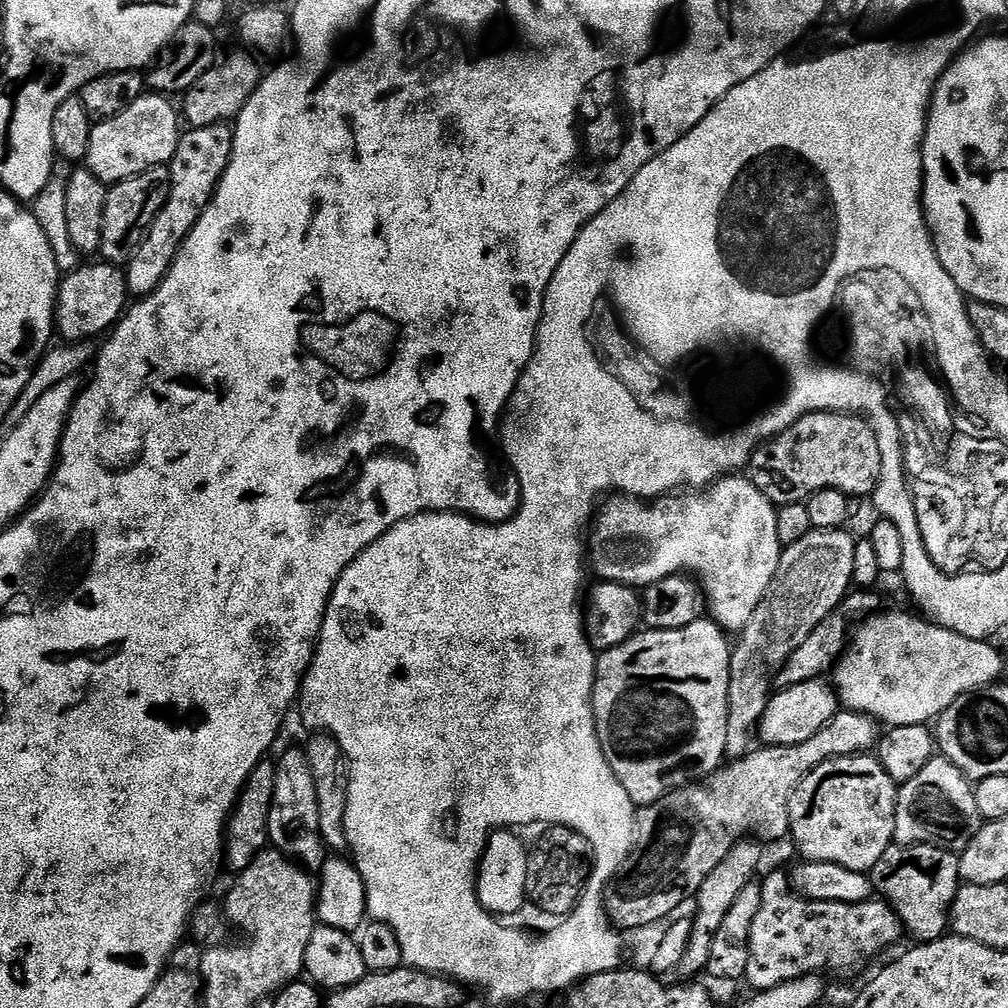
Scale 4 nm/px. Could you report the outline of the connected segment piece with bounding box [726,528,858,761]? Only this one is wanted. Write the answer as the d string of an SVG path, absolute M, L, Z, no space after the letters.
M808 530L780 554L778 570L770 590L762 598L748 627L739 635L730 662L730 698L728 699L728 733L726 757L741 760L753 751L760 719L774 695L774 681L786 662L822 621L844 602L853 587L854 550L858 543L848 530Z

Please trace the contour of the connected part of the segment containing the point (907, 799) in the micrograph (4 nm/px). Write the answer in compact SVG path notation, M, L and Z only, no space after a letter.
M934 758L926 762L926 766L922 766L914 778L899 785L894 837L897 844L938 846L947 852L959 854L976 837L981 823L973 781L946 759Z

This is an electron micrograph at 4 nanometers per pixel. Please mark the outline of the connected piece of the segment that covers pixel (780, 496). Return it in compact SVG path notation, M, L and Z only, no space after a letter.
M808 412L793 423L791 428L773 436L763 446L757 447L750 461L750 479L771 504L803 505L808 497L822 490L845 492L850 498L868 498L875 492L882 474L882 454L878 454L878 438L872 425L862 416L843 412Z

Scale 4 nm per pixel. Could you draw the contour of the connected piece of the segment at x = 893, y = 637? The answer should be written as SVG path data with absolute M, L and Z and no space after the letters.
M877 611L859 621L848 651L834 669L836 694L847 711L873 716L888 728L928 724L939 718L958 697L995 685L1003 677L1000 675L1004 672L1004 660L995 643L960 636L920 614L911 616L908 612L884 611Z

